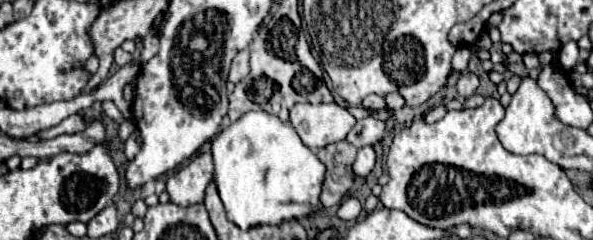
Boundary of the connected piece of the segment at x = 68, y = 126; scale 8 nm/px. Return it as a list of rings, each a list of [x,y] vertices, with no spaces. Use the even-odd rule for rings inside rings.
[[[73,114],[73,116],[67,116],[61,124],[53,126],[53,128],[49,128],[49,130],[37,132],[37,136],[39,136],[41,140],[49,140],[49,138],[55,138],[55,136],[59,136],[59,134],[75,134],[77,130],[83,130],[83,128],[85,128],[83,116]],[[77,126],[79,126],[79,128],[77,128]]]

